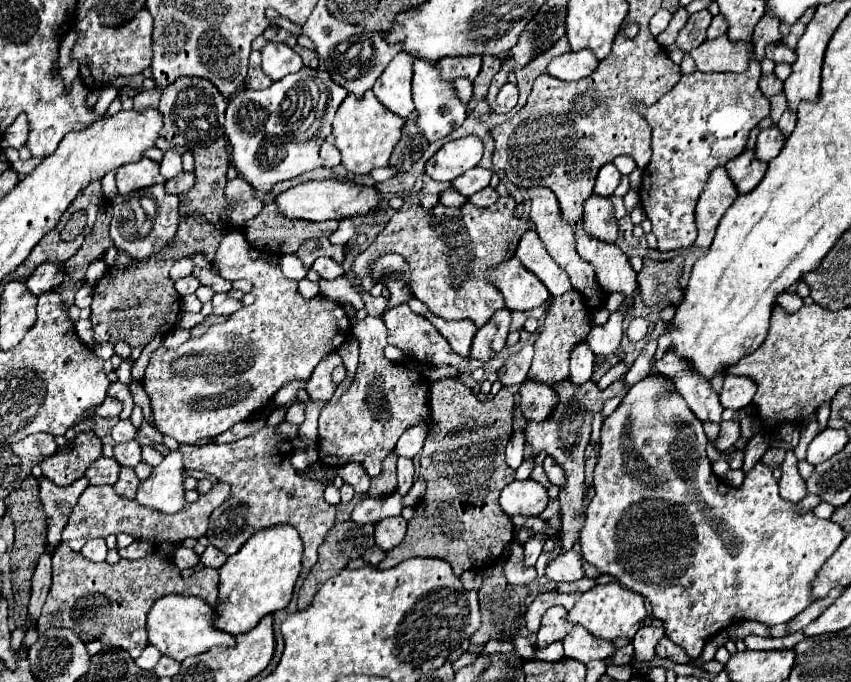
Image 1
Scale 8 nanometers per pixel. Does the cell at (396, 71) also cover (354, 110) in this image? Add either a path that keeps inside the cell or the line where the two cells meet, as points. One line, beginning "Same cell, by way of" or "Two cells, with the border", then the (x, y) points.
Two cells, with the border (372, 90), (374, 96), (385, 107), (387, 107), (389, 111), (392, 111), (393, 113), (395, 113), (395, 115), (399, 115), (399, 117), (406, 118)

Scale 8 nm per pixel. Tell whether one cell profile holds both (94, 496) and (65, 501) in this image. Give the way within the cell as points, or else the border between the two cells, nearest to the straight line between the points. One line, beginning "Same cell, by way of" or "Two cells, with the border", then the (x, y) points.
Two cells, with the border (62, 542), (61, 533), (79, 497), (90, 484)

